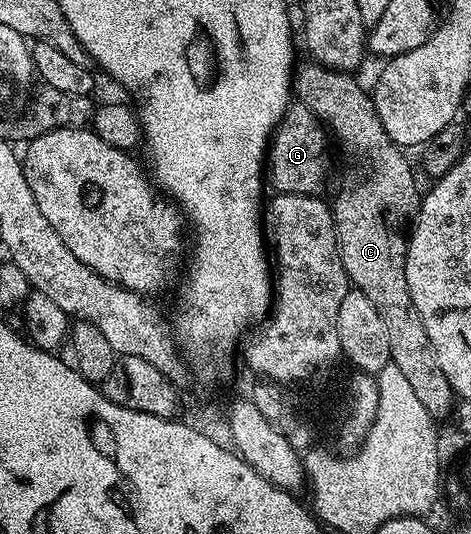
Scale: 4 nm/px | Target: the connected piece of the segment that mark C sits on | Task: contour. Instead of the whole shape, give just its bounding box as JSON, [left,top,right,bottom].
[296,65,455,420]

